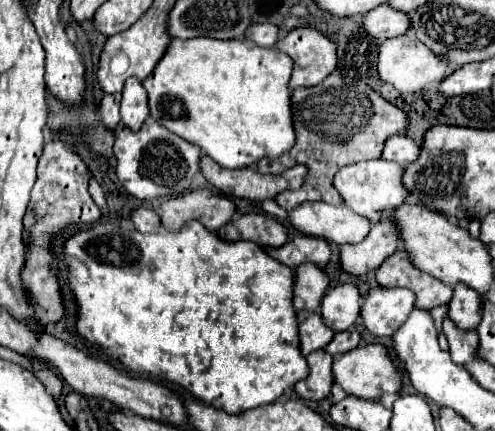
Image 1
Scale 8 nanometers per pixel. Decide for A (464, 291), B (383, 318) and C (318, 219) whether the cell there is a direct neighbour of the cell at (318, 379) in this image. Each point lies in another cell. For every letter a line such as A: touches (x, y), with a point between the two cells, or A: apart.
A: apart
B: apart
C: apart

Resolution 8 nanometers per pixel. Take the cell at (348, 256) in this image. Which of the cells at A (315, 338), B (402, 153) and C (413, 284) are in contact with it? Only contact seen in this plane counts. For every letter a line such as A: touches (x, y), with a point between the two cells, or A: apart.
A: apart
B: apart
C: touches (387, 257)

